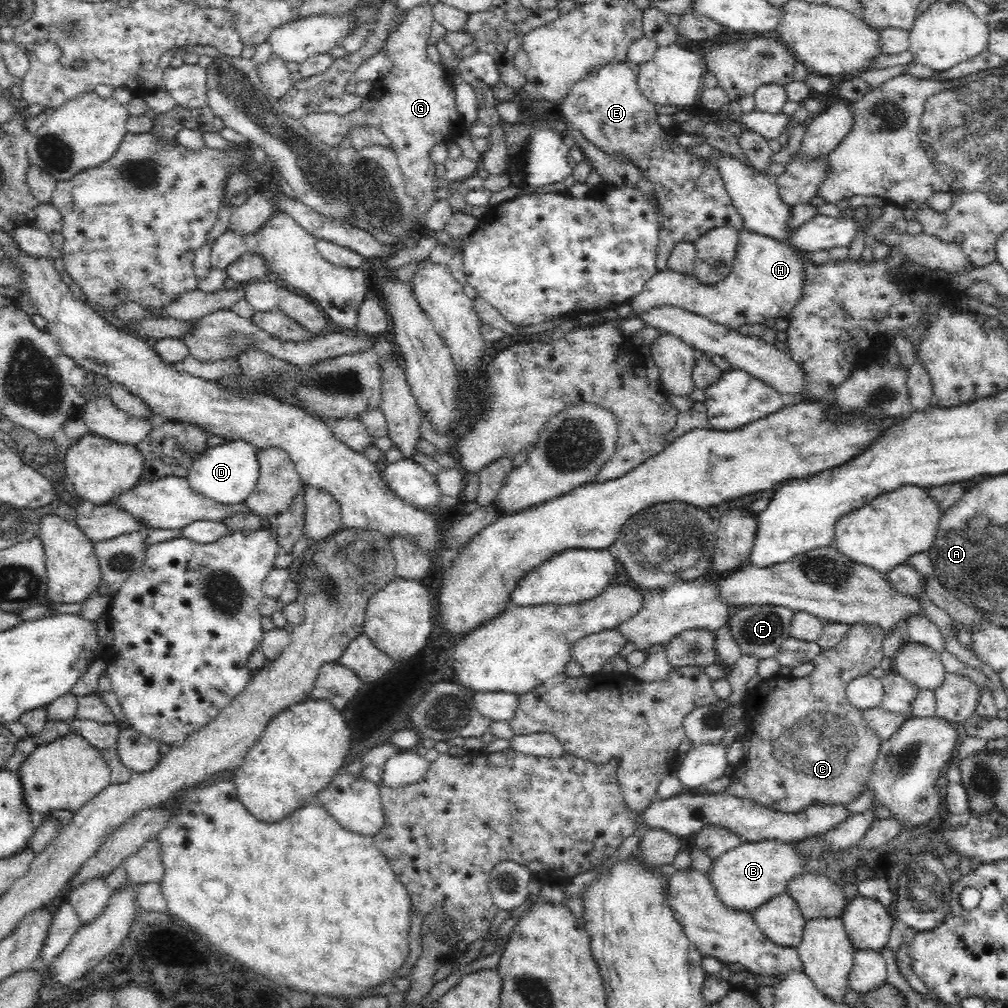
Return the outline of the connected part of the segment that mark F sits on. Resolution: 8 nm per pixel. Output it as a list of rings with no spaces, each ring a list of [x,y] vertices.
[[[754,605],[733,609],[724,628],[728,629],[730,639],[740,647],[743,655],[750,654],[752,657],[762,660],[772,658],[778,652],[780,645],[791,637],[790,629],[793,611],[783,606]]]

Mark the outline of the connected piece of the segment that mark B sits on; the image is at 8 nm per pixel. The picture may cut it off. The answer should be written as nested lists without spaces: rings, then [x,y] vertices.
[[[776,839],[760,842],[742,842],[740,845],[710,862],[710,870],[703,874],[710,879],[724,908],[736,912],[751,913],[776,894],[784,893],[786,884],[802,872],[808,872],[810,862],[804,862],[802,855],[790,846]]]

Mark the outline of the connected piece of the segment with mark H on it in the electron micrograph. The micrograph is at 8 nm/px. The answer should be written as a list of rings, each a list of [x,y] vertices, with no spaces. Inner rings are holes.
[[[742,229],[739,232],[732,272],[715,285],[702,285],[695,276],[666,269],[658,271],[629,306],[636,314],[670,306],[699,314],[708,320],[737,330],[744,324],[762,324],[768,318],[785,317],[802,294],[804,267],[798,253],[773,238]]]

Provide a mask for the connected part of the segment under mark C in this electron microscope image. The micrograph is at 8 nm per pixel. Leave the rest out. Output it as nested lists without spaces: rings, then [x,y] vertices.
[[[856,622],[856,624],[848,625],[846,634],[842,636],[842,640],[838,642],[832,649],[821,649],[818,656],[813,660],[812,672],[804,677],[794,677],[794,675],[782,676],[777,674],[767,680],[762,680],[758,688],[756,688],[756,694],[760,696],[761,706],[757,706],[757,714],[763,717],[748,718],[748,731],[750,736],[750,752],[746,758],[742,760],[742,764],[736,767],[734,774],[730,773],[728,776],[730,779],[729,784],[726,784],[724,792],[730,796],[738,798],[746,798],[758,803],[773,811],[782,811],[784,814],[794,814],[801,810],[806,810],[806,807],[810,805],[847,805],[849,802],[856,800],[864,790],[866,790],[866,780],[868,780],[868,774],[870,773],[870,766],[873,766],[876,761],[876,756],[880,748],[881,739],[869,728],[865,718],[862,716],[862,711],[855,706],[852,706],[845,693],[847,684],[858,678],[859,676],[868,675],[875,666],[881,664],[881,660],[884,658],[884,652],[882,651],[882,640],[885,638],[885,632],[875,626],[874,624],[867,624],[867,622]]]

